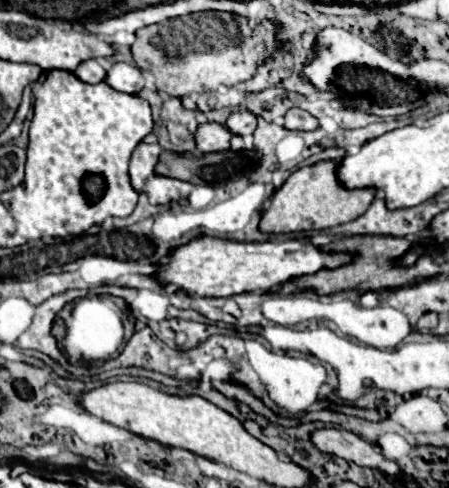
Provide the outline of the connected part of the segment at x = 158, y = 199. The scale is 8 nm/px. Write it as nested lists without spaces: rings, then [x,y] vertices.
[[[153,174],[145,180],[143,192],[149,196],[151,204],[169,204],[181,198],[187,198],[191,192],[191,184],[175,178],[163,178],[159,174]]]

